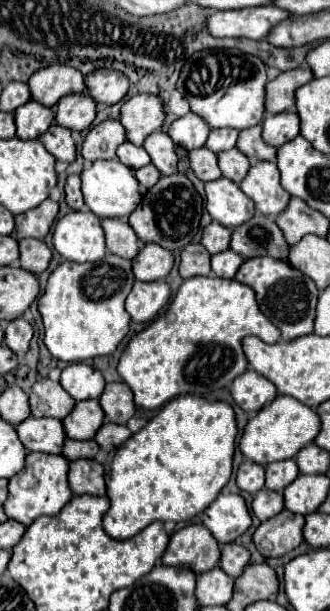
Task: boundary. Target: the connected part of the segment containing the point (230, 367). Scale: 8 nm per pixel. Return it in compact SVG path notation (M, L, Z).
M191 277L181 283L167 311L151 321L149 327L135 333L117 365L121 379L129 385L135 397L135 405L143 409L157 409L177 395L205 395L209 391L229 387L237 375L247 369L247 359L241 347L241 339L255 335L265 343L279 341L279 331L261 315L253 289L237 283L235 279L221 277Z

